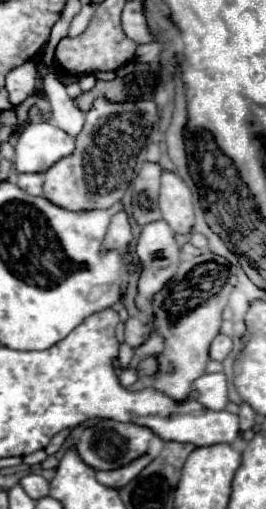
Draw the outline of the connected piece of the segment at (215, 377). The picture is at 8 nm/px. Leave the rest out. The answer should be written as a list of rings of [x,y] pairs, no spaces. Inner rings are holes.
[[[207,373],[207,375],[199,377],[193,383],[191,399],[199,401],[201,405],[205,405],[207,409],[213,409],[213,411],[225,409],[225,405],[229,403],[225,375],[223,373]]]

